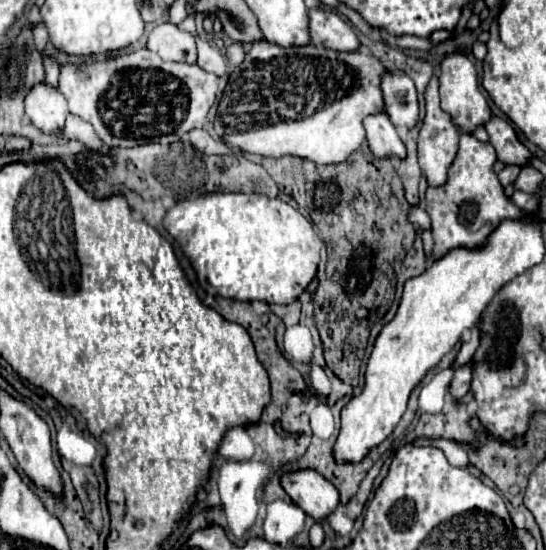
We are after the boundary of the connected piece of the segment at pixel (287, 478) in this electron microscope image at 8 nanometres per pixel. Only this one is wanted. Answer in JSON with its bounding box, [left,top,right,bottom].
[281,470,339,520]

